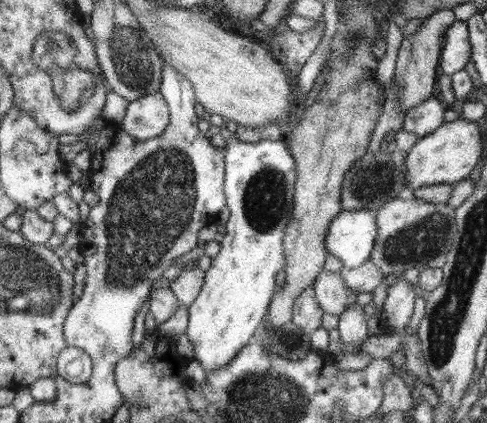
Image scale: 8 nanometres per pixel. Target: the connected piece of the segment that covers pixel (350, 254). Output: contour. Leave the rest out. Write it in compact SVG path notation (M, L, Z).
M342 210L331 220L325 249L339 258L346 268L358 268L370 258L376 236L375 212Z

